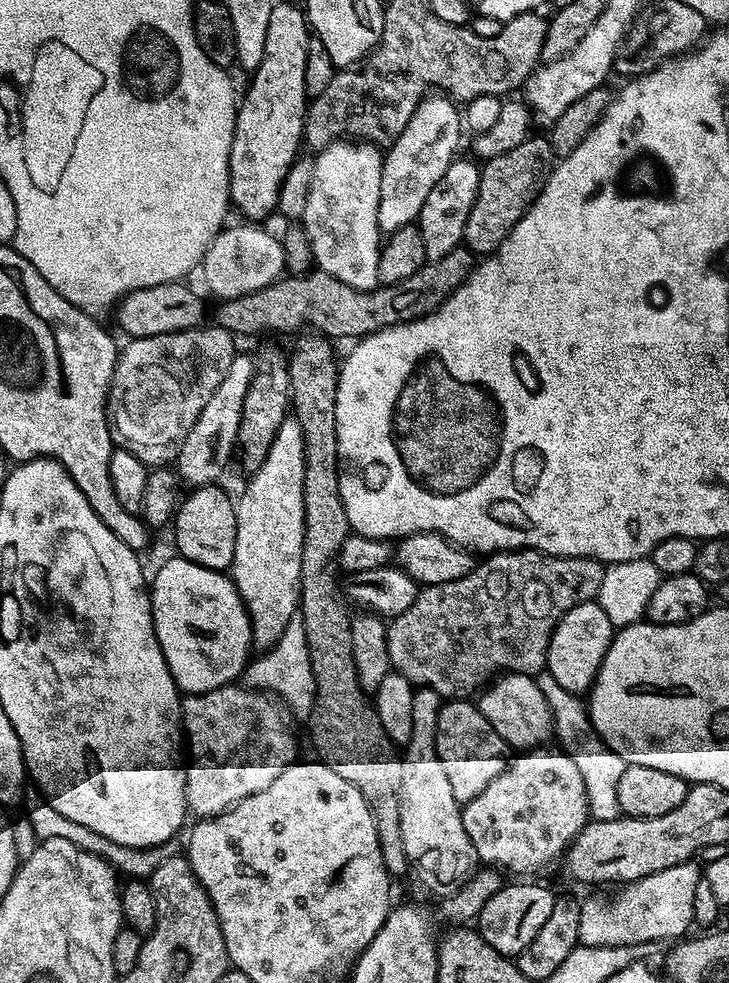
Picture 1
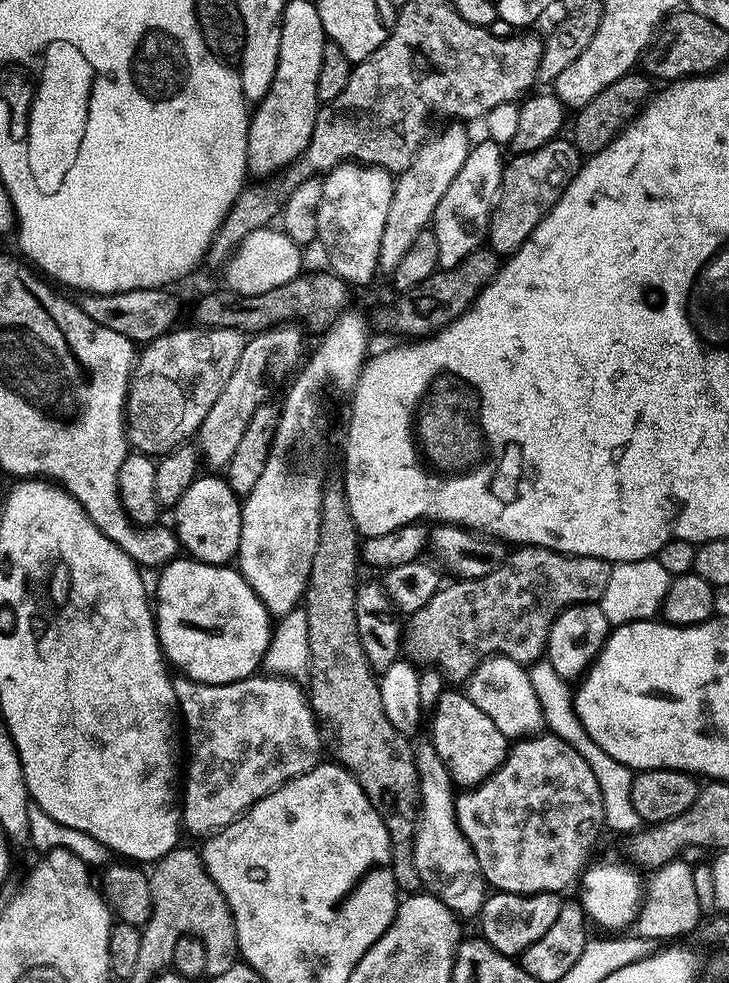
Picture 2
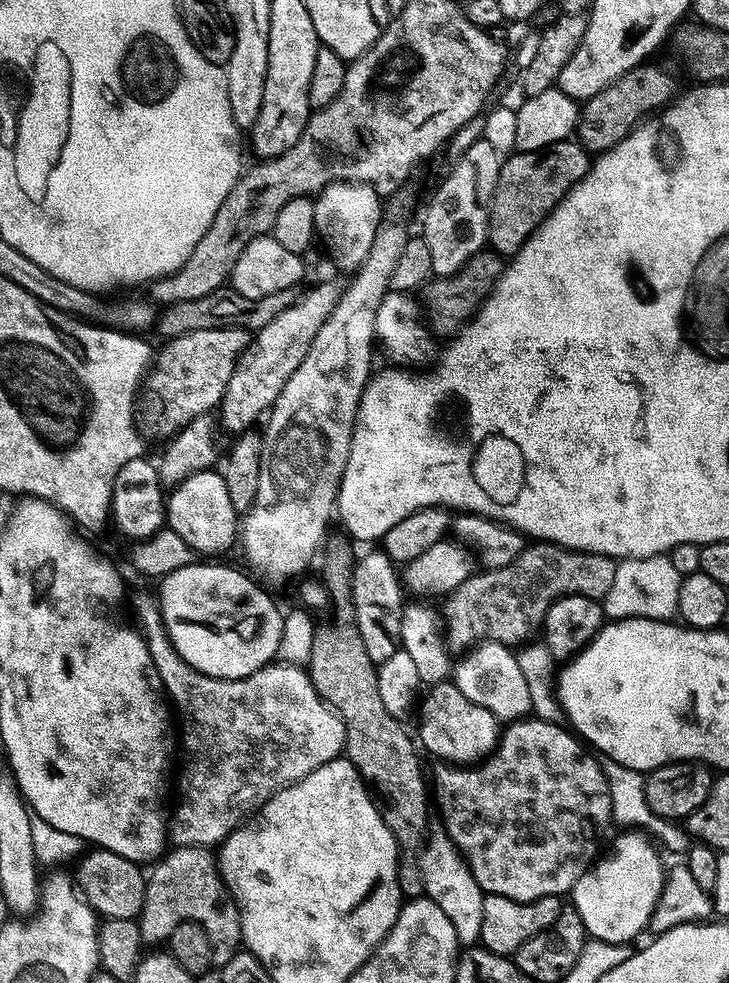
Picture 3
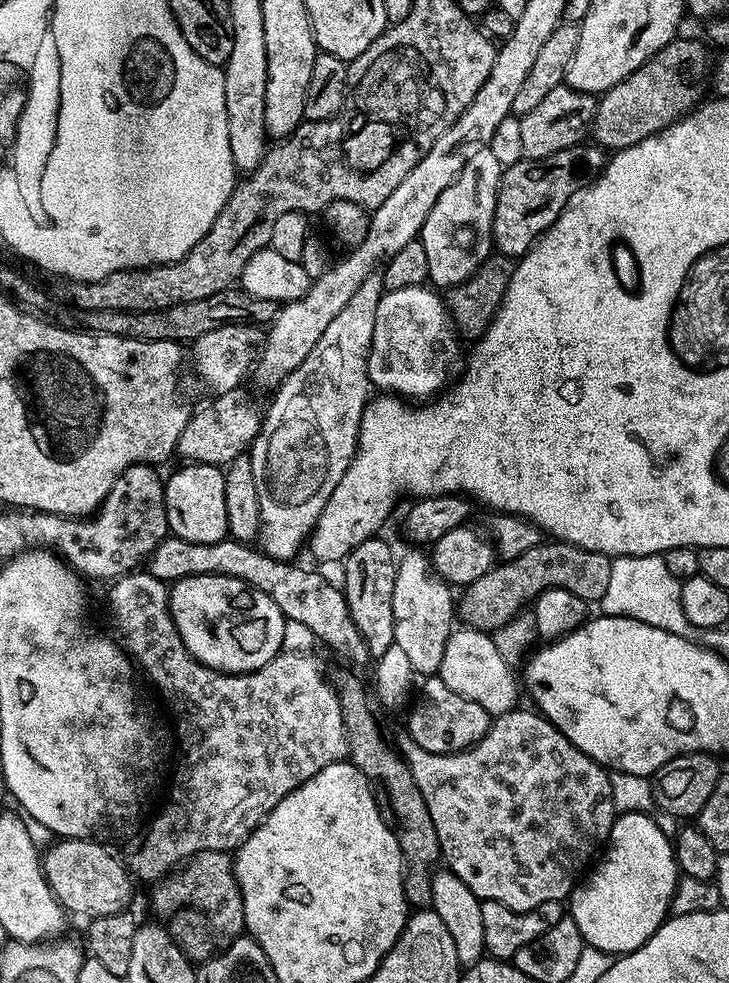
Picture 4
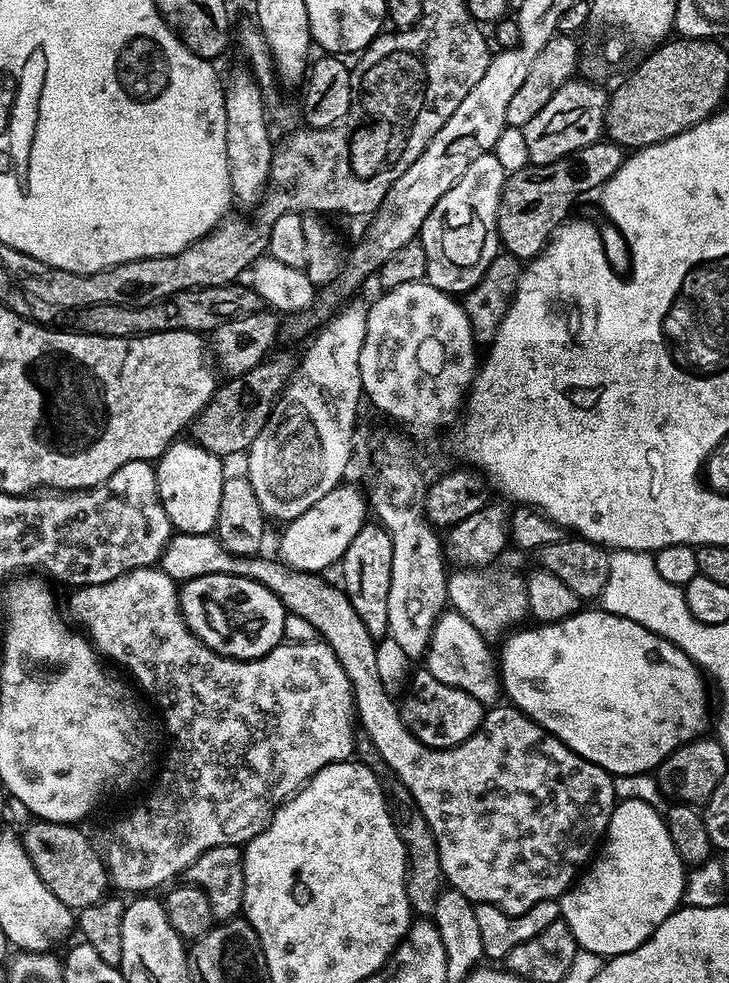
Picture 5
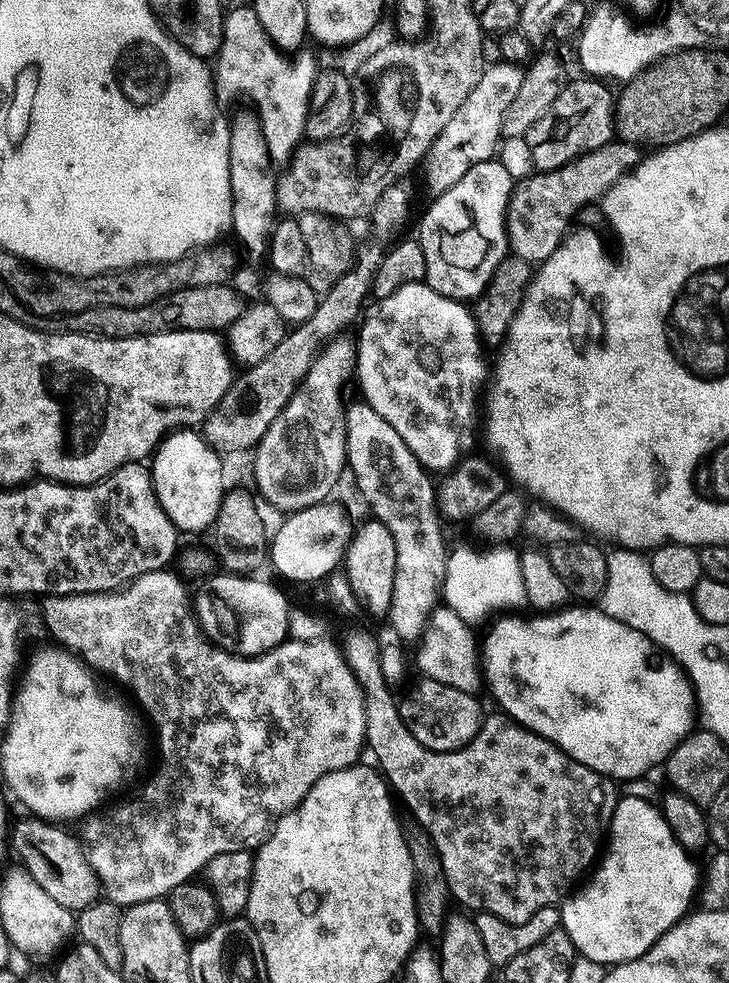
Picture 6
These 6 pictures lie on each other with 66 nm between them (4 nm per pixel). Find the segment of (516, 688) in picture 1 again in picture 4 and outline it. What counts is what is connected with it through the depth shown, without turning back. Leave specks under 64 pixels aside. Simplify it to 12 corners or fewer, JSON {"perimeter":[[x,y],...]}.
{"perimeter":[[487,631],[448,635],[438,675],[498,717],[519,701],[517,673]]}

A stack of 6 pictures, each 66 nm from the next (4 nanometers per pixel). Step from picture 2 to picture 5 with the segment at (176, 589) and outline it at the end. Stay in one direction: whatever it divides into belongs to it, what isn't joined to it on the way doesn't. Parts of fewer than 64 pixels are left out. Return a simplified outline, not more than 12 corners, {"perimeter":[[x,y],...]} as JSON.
{"perimeter":[[245,576],[183,581],[180,611],[193,634],[204,600],[224,611],[215,651],[260,660],[285,639],[282,602]]}

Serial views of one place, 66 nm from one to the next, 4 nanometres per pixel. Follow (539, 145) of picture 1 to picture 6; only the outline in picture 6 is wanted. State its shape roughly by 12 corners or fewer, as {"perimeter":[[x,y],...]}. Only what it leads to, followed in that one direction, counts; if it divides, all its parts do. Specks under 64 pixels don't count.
{"perimeter":[[613,138],[513,187],[513,256],[542,262],[642,152]]}

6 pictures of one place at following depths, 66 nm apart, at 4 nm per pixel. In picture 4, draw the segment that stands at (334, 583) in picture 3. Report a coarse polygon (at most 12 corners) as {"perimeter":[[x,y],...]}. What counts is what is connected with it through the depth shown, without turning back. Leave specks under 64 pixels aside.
{"perimeter":[[334,676],[350,762],[371,782],[424,910],[438,830],[407,762],[372,713],[370,688]]}

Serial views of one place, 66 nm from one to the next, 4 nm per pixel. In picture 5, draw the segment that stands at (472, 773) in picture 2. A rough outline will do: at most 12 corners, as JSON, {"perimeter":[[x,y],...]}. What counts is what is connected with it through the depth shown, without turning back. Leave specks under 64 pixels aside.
{"perimeter":[[426,670],[399,705],[410,734],[453,748],[481,731],[485,705]]}

